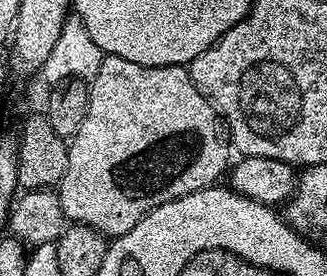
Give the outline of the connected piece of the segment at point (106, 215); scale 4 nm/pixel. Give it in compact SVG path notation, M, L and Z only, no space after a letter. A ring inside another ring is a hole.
M103 55L100 62L100 70L96 70L93 80L89 81L89 86L88 114L84 118L84 122L80 122L80 130L69 141L68 170L64 170L62 183L57 185L56 188L67 221L76 224L87 224L88 227L95 228L97 232L101 232L107 238L117 238L128 234L128 230L132 230L132 226L136 226L136 222L140 222L140 218L147 216L153 208L159 208L176 198L184 198L193 192L199 192L205 188L217 185L221 181L218 180L221 176L223 179L224 173L231 163L231 145L224 142L224 132L220 127L220 117L215 112L213 104L204 98L204 94L200 94L200 90L196 90L189 71L183 65L140 66L140 62L128 62L128 58Z

